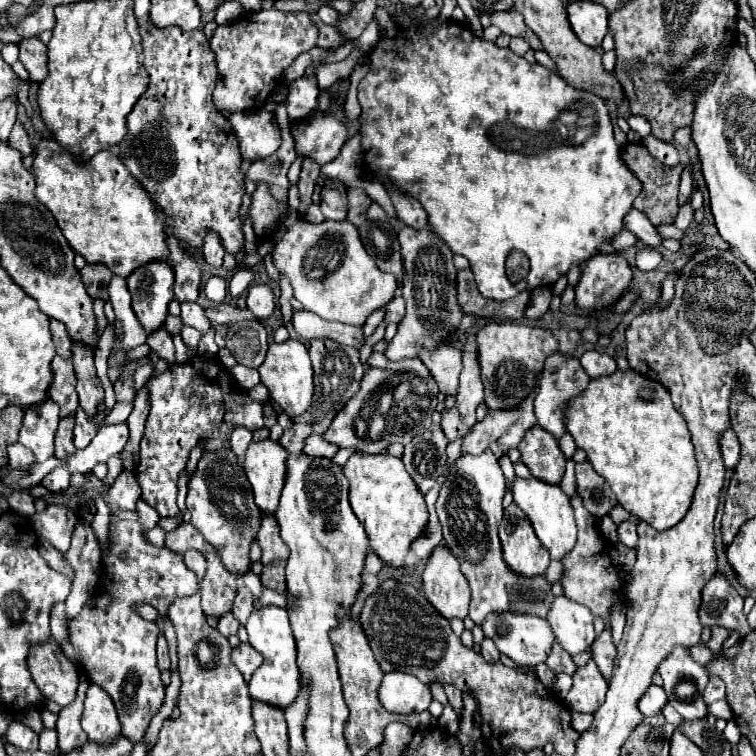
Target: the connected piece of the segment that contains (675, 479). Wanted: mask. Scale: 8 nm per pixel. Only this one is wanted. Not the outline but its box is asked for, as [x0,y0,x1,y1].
[565,370,697,530]

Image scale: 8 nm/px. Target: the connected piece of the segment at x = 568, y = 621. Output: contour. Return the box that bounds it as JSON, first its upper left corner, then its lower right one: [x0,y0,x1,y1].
[547,596,595,656]

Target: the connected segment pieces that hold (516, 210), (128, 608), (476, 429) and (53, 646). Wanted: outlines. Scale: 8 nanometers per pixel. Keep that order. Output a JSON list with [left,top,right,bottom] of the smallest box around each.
[[359,16,641,300],[69,512,197,744],[461,392,537,458],[29,636,79,706]]

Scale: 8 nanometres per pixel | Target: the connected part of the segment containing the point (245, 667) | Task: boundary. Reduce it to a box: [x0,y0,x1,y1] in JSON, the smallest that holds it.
[231,644,261,682]

